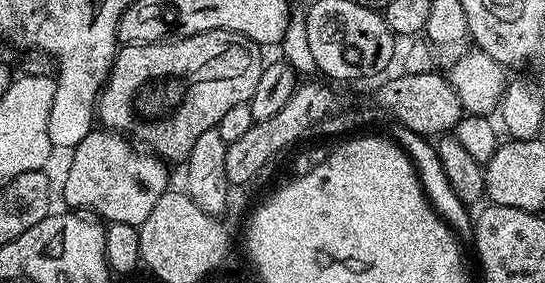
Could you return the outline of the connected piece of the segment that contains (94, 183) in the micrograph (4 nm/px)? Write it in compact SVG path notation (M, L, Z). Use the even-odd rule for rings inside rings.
M105 128L90 130L88 136L84 136L84 140L80 140L80 144L73 147L71 154L74 155L70 158L66 179L62 182L62 198L70 205L67 207L78 212L89 212L107 223L119 222L139 227L144 220L148 220L148 216L152 216L152 208L156 208L156 200L160 200L160 196L168 193L172 183L170 174L166 171L167 163L163 159L133 148L138 149L132 145L129 137L115 134L113 130Z

